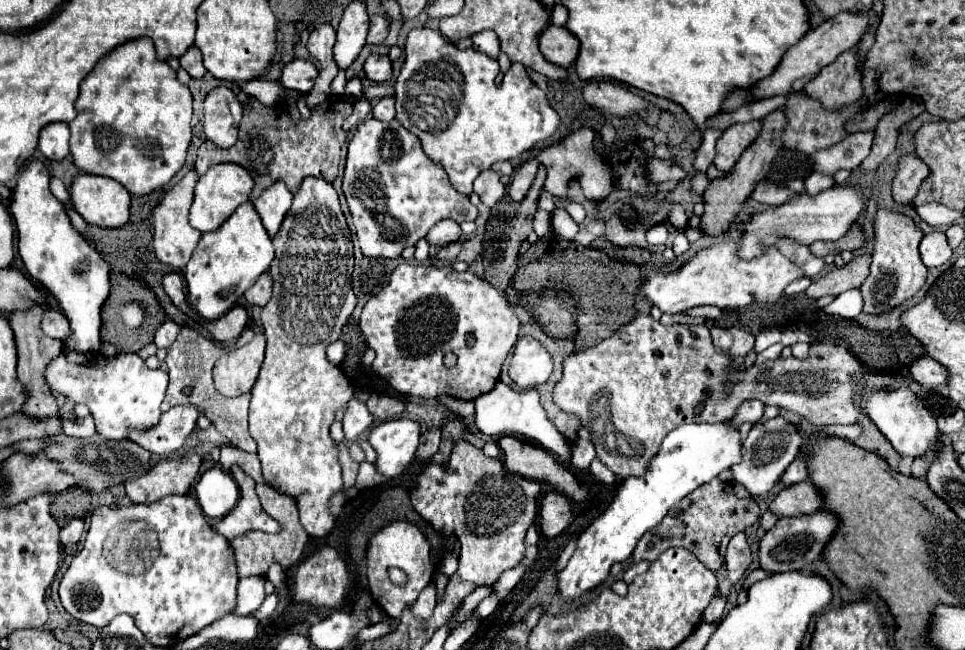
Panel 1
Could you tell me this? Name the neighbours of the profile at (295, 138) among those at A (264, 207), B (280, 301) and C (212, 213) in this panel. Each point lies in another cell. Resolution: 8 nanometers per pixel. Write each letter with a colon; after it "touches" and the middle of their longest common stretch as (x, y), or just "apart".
A: touches (271, 184)
B: touches (312, 176)
C: touches (239, 165)

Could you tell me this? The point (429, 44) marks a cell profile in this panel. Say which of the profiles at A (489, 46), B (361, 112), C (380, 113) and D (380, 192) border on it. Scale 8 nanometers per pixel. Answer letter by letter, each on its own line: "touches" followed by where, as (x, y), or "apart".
A: touches (484, 52)
B: apart
C: touches (395, 106)
D: touches (430, 157)

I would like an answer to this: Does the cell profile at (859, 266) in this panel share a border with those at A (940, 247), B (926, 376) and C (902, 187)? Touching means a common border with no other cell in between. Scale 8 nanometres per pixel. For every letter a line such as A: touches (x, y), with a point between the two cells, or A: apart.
A: apart
B: apart
C: apart

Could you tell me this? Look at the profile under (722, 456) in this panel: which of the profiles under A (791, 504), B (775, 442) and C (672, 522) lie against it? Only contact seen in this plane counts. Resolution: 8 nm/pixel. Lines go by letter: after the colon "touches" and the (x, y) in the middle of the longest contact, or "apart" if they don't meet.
A: apart
B: touches (741, 456)
C: touches (669, 510)

